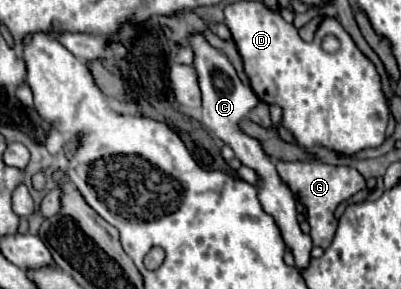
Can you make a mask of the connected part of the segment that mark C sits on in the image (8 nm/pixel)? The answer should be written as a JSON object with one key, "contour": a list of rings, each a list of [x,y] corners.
{"contour":[[[196,34],[190,38],[190,46],[196,54],[196,60],[194,60],[194,68],[198,70],[198,78],[200,78],[200,90],[202,90],[202,126],[206,130],[210,130],[220,142],[228,144],[236,158],[252,168],[258,176],[258,198],[264,206],[264,210],[268,214],[274,214],[274,220],[278,222],[280,230],[282,230],[282,238],[286,242],[286,246],[292,250],[294,254],[294,260],[296,260],[296,268],[302,268],[306,266],[306,262],[310,260],[310,250],[312,250],[312,242],[306,234],[302,234],[298,222],[296,222],[296,198],[292,194],[292,190],[288,188],[288,184],[278,176],[276,172],[276,166],[274,166],[274,160],[264,152],[260,140],[244,134],[240,130],[240,122],[248,116],[248,112],[258,104],[258,98],[256,94],[252,92],[252,88],[244,88],[242,80],[238,78],[234,66],[230,64],[230,60],[220,52],[216,50],[214,46],[210,46],[206,42],[206,38],[202,34]]]}

